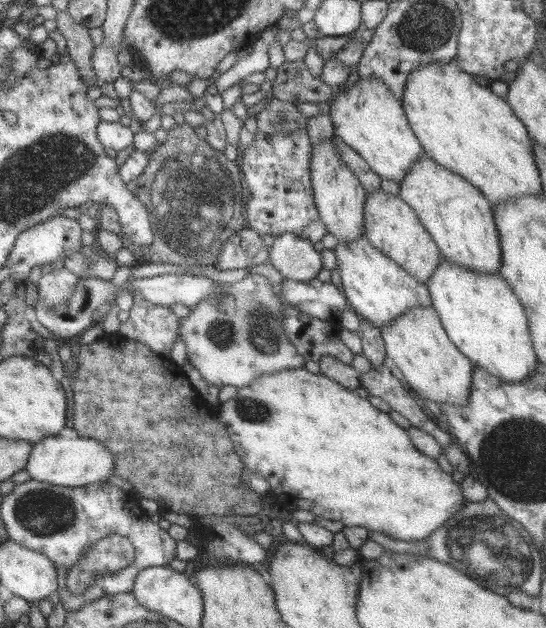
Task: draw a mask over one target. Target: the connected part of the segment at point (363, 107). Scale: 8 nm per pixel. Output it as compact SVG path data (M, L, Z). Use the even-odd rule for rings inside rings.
M377 78L356 80L350 87L337 86L327 101L333 134L355 150L380 179L400 182L408 167L421 155L419 140L409 127L402 103Z

